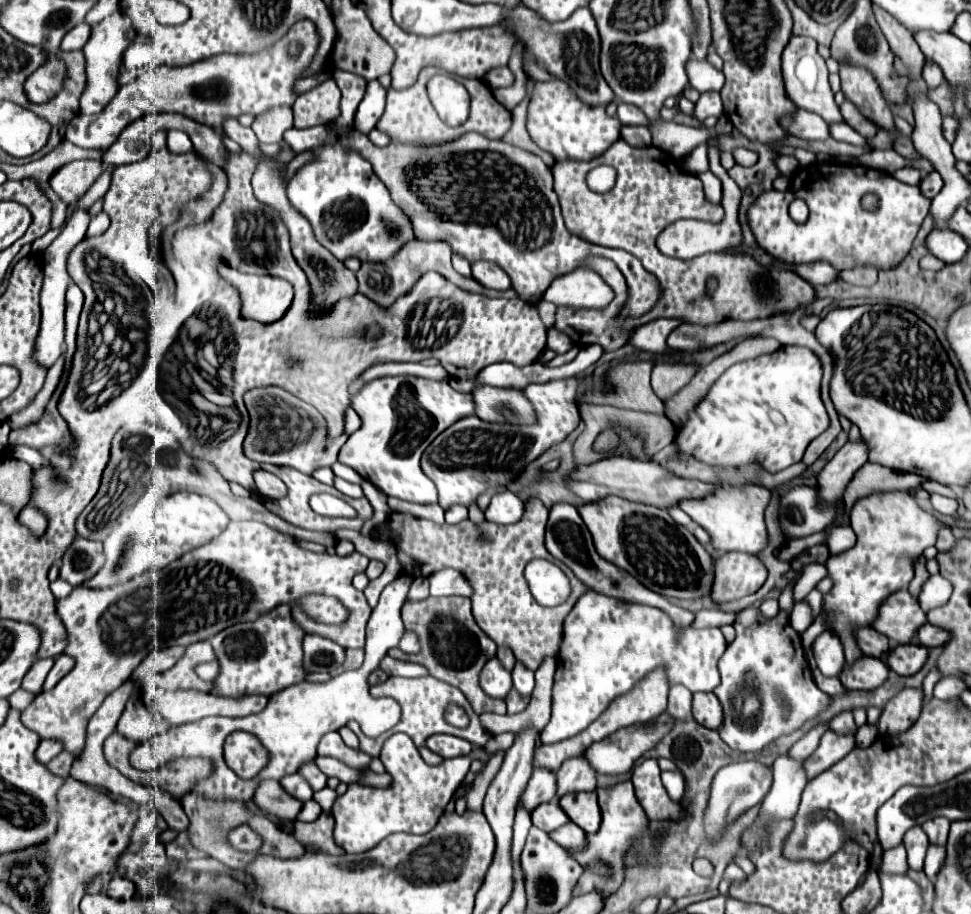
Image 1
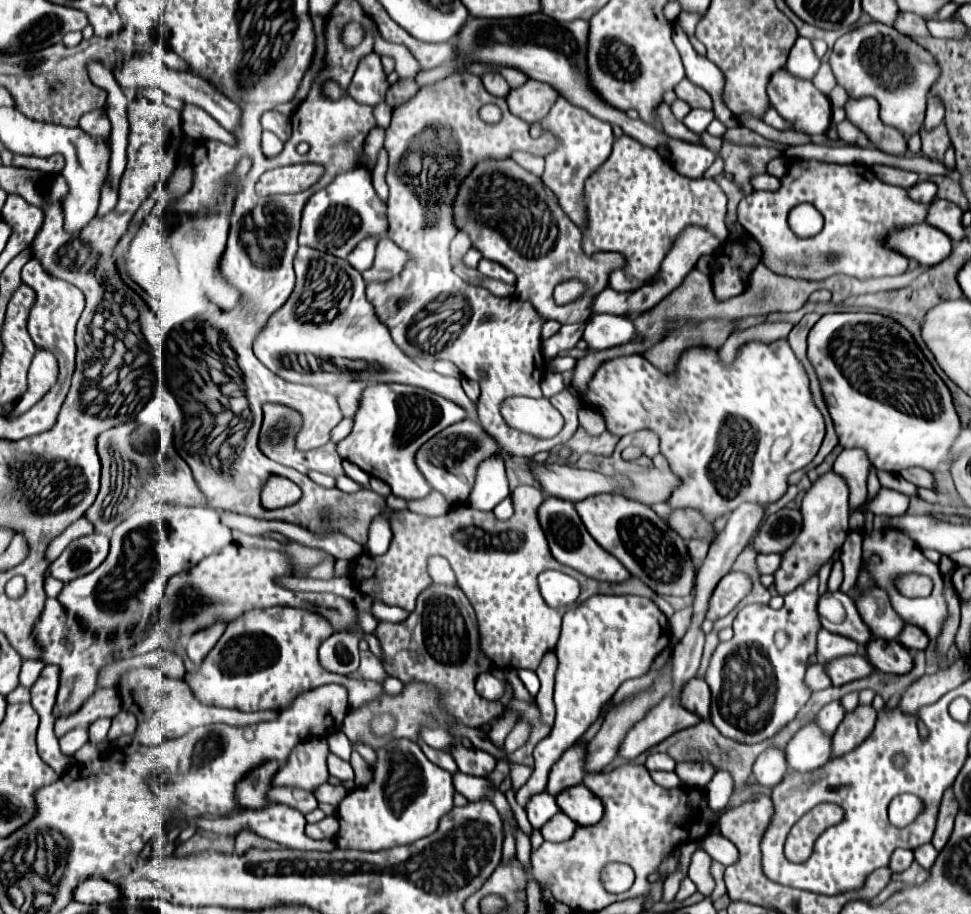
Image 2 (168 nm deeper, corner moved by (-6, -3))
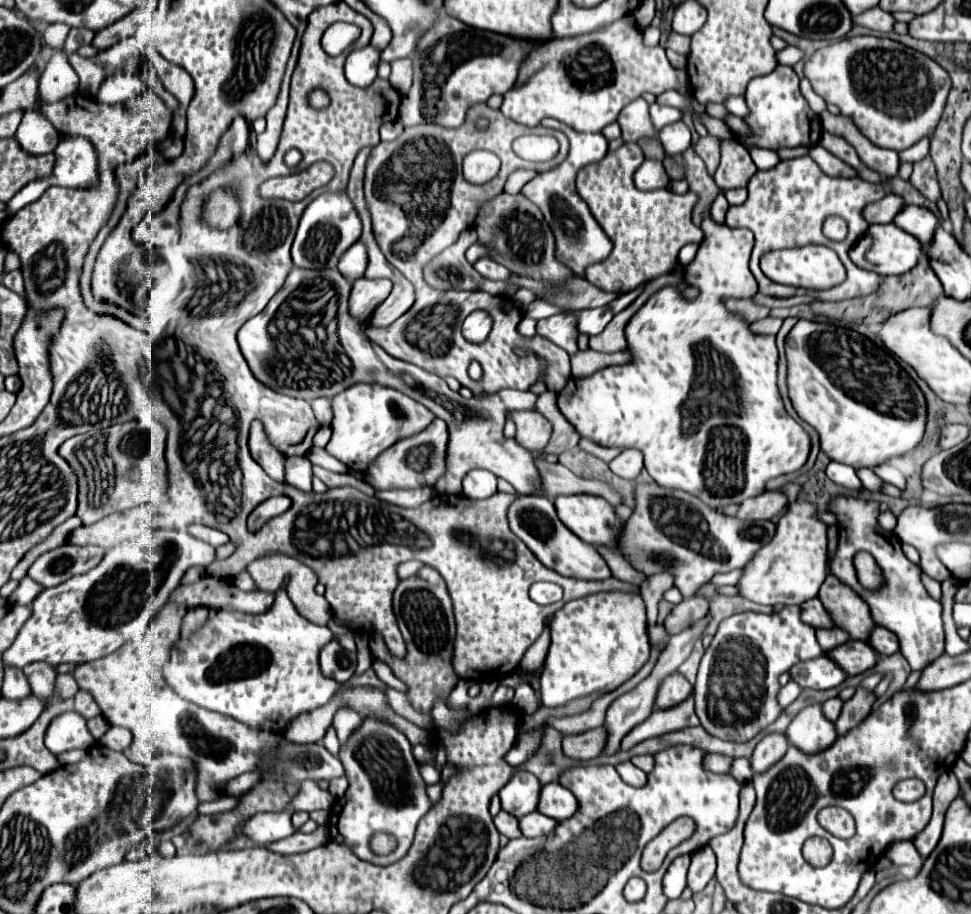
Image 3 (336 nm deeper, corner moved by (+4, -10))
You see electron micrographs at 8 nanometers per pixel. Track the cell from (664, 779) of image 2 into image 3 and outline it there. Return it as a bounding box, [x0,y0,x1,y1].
[616,762,648,786]

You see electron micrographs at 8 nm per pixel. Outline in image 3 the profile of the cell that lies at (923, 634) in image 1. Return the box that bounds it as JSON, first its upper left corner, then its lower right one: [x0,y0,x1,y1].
[868,626,900,656]

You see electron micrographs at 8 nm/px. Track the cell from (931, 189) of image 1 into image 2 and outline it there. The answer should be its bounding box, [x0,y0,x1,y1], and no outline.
[908,181,936,205]

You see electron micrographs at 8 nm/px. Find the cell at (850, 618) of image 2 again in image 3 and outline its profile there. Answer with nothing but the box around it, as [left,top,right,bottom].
[802,598,834,630]

